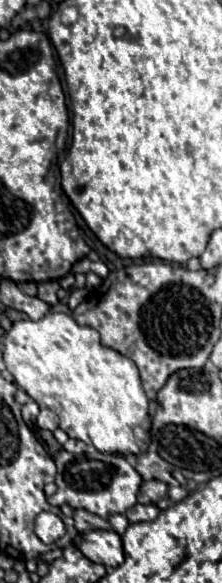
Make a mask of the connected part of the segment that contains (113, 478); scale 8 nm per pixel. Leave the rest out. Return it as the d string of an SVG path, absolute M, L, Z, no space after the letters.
M95 448L89 450L89 454L71 454L67 450L59 450L55 454L57 464L57 494L49 496L47 502L51 506L69 504L73 508L89 510L101 518L109 518L113 514L125 514L129 508L137 504L137 492L141 486L139 472L119 454L103 454Z

